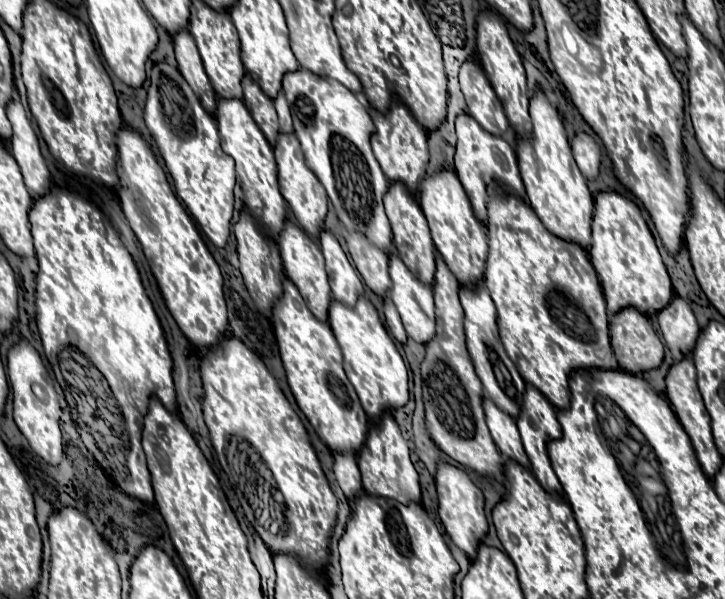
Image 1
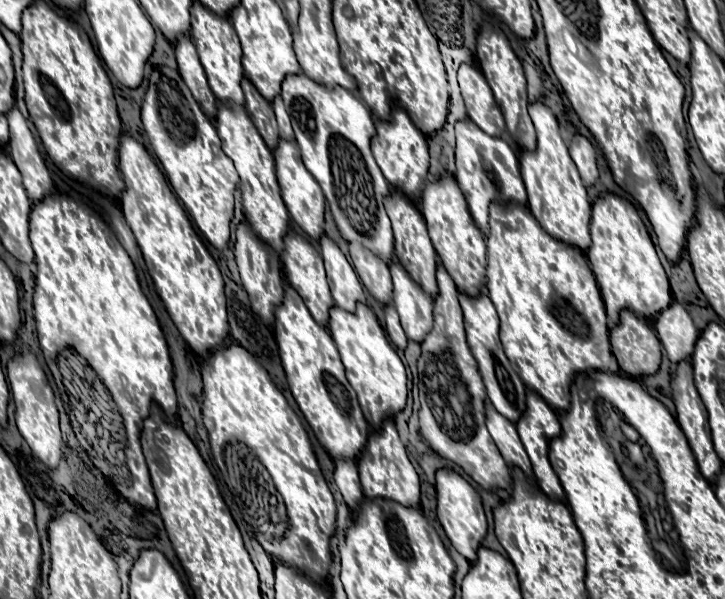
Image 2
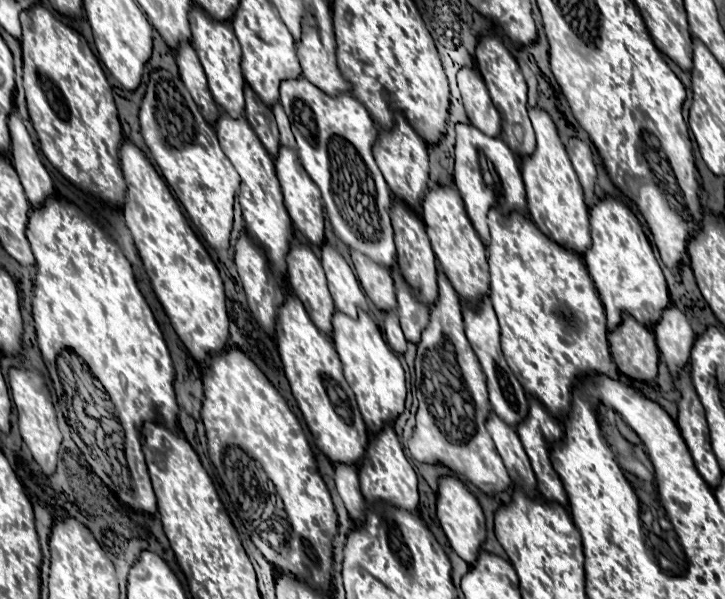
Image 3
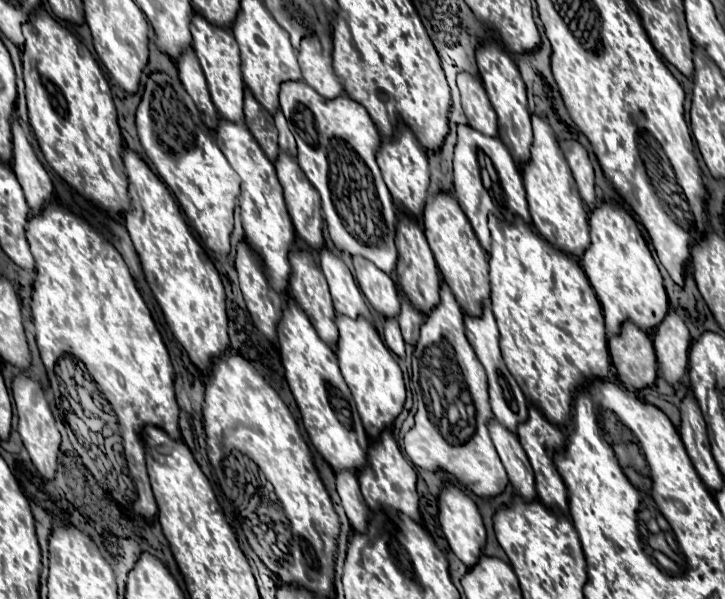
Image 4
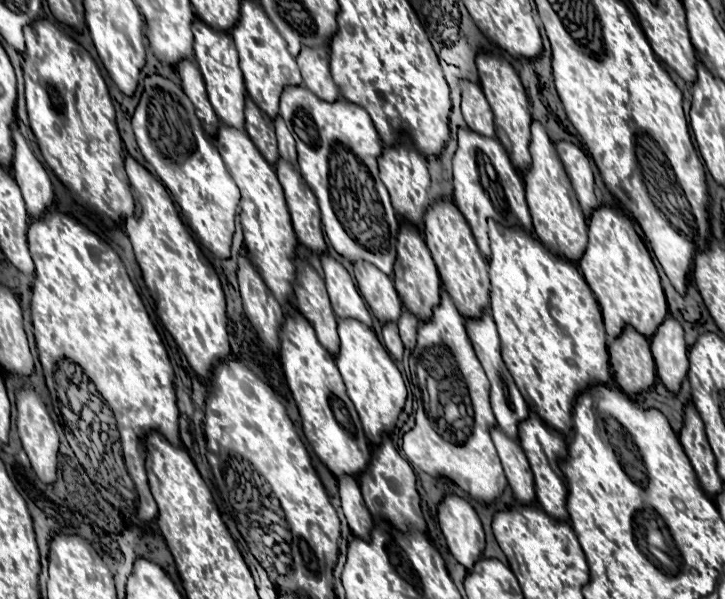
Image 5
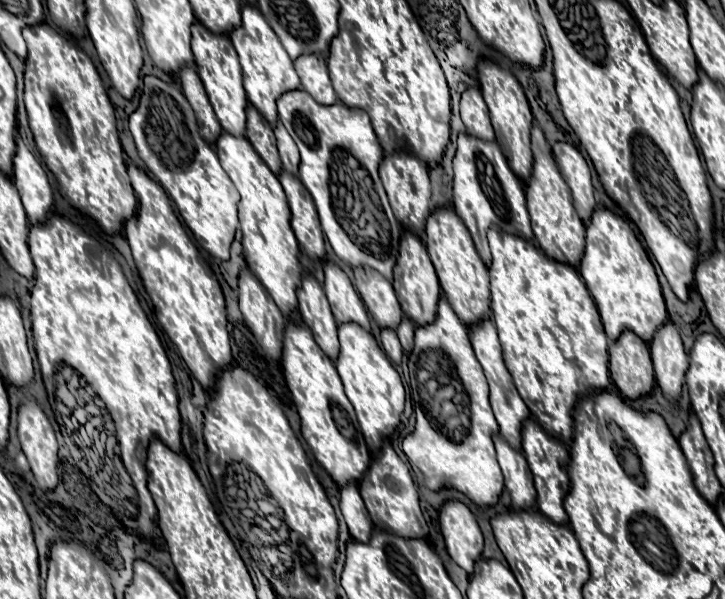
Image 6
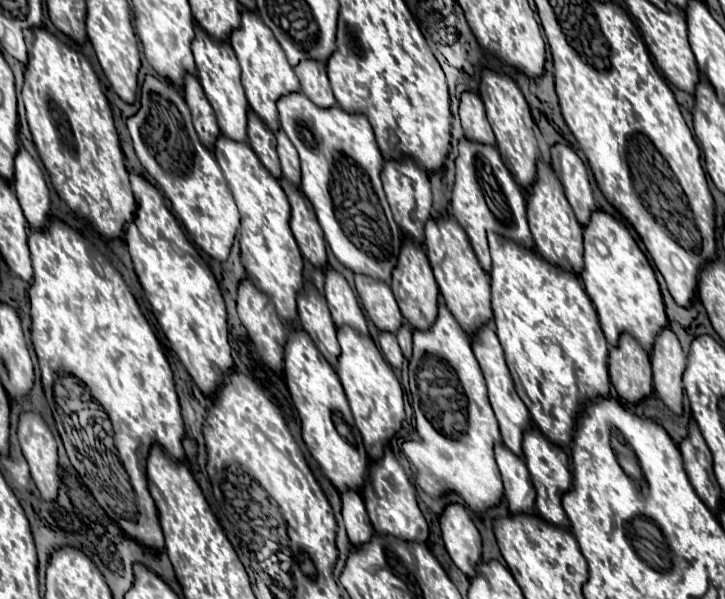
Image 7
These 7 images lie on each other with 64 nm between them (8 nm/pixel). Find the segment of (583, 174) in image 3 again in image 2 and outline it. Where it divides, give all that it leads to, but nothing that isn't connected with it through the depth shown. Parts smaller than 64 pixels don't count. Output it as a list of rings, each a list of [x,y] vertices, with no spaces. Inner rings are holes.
[[[574,136],[570,142],[570,156],[578,166],[578,172],[586,186],[592,186],[598,180],[598,166],[596,166],[596,148],[586,136]]]

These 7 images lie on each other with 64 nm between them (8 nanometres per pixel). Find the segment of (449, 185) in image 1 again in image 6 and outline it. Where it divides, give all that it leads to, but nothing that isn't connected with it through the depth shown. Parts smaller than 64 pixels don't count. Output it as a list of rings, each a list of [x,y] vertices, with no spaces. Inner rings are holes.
[[[438,208],[426,220],[426,248],[434,262],[440,286],[450,306],[466,324],[478,324],[490,312],[490,280],[488,268],[480,260],[468,228],[462,224],[454,208]]]

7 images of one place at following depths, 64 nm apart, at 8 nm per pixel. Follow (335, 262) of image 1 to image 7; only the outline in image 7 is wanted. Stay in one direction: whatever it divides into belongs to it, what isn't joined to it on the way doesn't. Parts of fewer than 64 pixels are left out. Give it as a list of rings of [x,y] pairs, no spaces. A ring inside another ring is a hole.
[[[328,268],[326,270],[326,284],[324,284],[324,296],[328,300],[334,324],[340,326],[352,326],[354,330],[368,334],[368,324],[366,324],[366,316],[358,304],[358,298],[354,294],[354,290],[350,288],[350,284],[346,282],[346,278]]]

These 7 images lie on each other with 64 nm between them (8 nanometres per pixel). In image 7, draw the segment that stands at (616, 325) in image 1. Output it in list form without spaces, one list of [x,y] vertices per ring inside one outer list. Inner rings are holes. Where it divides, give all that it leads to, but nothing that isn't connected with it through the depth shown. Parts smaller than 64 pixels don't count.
[[[622,334],[618,340],[618,346],[614,346],[610,350],[610,380],[612,380],[618,396],[632,404],[636,404],[638,400],[642,400],[654,392],[650,354],[630,334]]]

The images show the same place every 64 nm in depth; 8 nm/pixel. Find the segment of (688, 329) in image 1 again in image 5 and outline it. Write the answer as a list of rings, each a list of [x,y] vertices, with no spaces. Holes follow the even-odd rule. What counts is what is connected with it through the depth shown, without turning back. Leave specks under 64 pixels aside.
[[[674,318],[664,320],[650,342],[660,382],[670,392],[678,392],[688,372],[688,348],[682,324]]]

